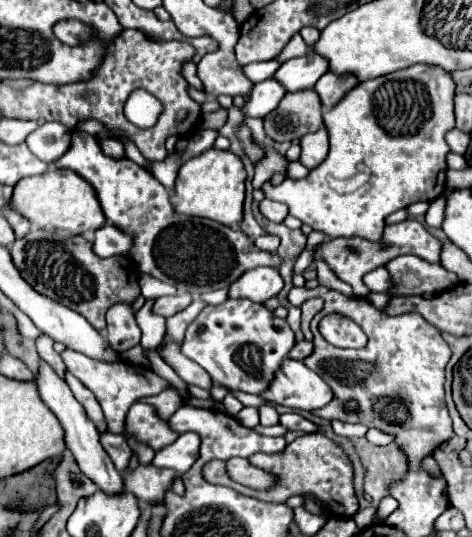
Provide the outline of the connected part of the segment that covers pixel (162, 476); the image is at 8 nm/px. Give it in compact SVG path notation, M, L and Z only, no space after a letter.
M142 463L134 471L122 471L124 489L152 505L158 505L164 499L164 493L170 489L170 483L176 475L178 473L172 469L158 469L154 465Z

